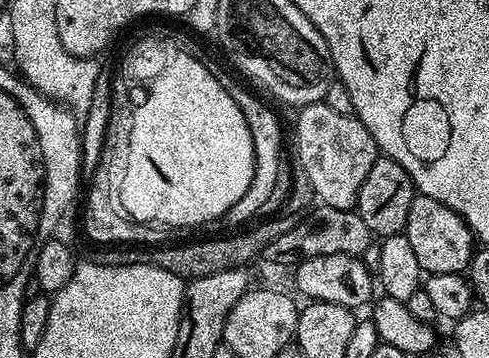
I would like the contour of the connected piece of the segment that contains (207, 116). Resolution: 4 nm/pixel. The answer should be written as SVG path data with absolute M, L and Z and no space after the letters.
M195 53L188 58L181 56L181 58L176 58L176 62L172 62L172 66L168 66L168 70L164 70L164 75L156 84L156 90L150 92L148 103L140 107L136 130L132 130L132 155L123 163L124 179L120 182L120 206L124 210L121 211L133 222L159 224L161 227L200 226L203 222L214 221L215 218L223 219L224 213L234 204L238 204L238 200L242 200L246 188L250 188L255 163L254 140L250 140L250 128L246 124L246 116L242 116L242 108L238 108L238 104L234 104L234 96L230 96L230 92L222 88L222 84L210 72L207 61L199 62L199 57Z

